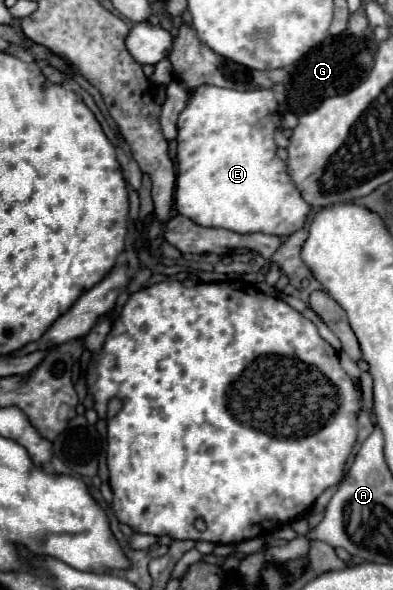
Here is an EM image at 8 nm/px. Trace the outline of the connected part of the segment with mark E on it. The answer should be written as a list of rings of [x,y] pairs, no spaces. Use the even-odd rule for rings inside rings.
[[[201,86],[197,88],[191,98],[187,108],[181,112],[179,116],[179,134],[177,134],[177,192],[175,192],[175,206],[179,210],[179,214],[191,218],[193,222],[197,222],[199,226],[215,226],[215,228],[227,228],[239,234],[249,234],[249,232],[265,232],[265,234],[279,234],[279,236],[291,236],[295,230],[303,228],[311,206],[301,198],[299,190],[295,188],[295,184],[291,182],[287,168],[283,164],[283,160],[277,158],[277,144],[273,142],[273,134],[279,130],[281,124],[281,112],[279,112],[279,104],[273,96],[271,90],[229,90],[229,88],[219,88],[219,86]]]

